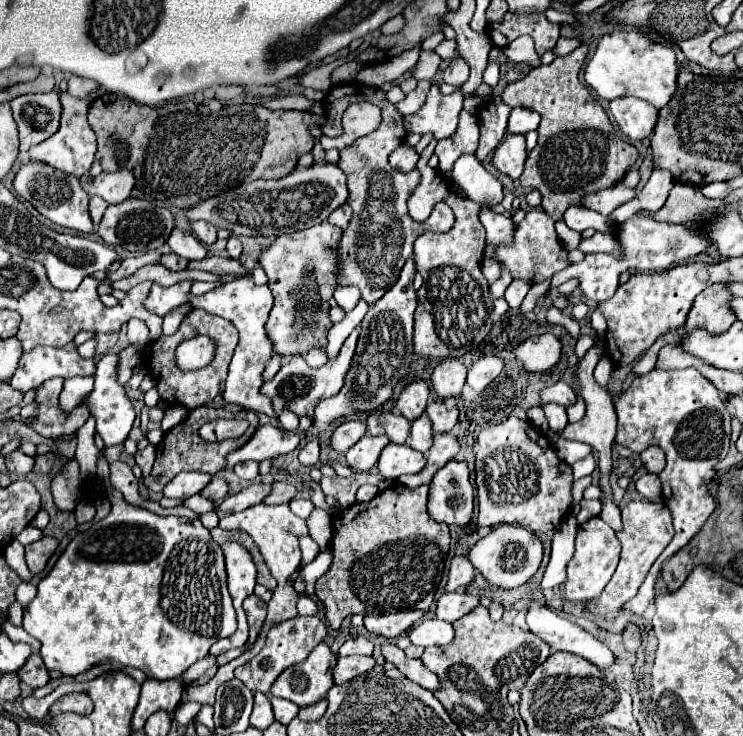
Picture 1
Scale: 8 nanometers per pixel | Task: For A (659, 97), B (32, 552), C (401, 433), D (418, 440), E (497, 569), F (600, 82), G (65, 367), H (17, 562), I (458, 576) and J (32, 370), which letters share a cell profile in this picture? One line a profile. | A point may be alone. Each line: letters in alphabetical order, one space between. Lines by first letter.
A F
B
C
D
E
G J
H
I

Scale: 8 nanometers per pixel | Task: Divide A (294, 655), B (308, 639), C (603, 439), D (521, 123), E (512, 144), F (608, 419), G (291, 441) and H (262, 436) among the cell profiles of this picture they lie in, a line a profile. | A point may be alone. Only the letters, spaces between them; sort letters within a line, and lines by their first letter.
A B
C F
D
E
G H

